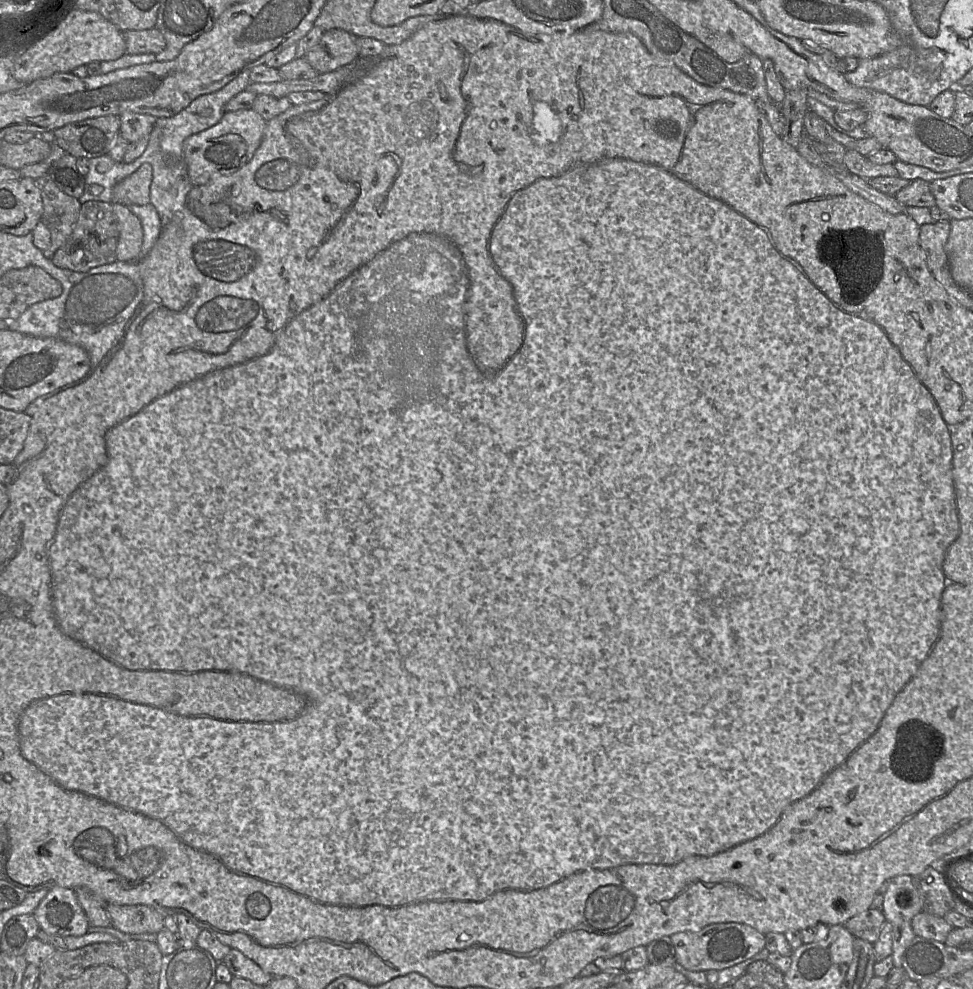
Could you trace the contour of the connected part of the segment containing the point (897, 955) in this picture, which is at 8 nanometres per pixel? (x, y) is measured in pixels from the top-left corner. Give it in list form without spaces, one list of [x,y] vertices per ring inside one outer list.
[[[911,875],[890,879],[884,897],[882,912],[893,927],[892,958],[895,967],[903,967],[903,954],[916,936],[912,919],[923,910],[923,903]]]

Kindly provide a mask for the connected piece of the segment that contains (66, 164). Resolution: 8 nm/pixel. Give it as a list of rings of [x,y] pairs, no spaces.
[[[64,153],[49,169],[49,175],[58,188],[69,196],[80,198],[84,192],[85,176],[77,169],[77,158]]]

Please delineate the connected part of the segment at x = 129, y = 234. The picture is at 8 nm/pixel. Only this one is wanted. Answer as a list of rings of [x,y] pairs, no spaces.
[[[119,203],[112,205],[119,227],[116,259],[124,262],[135,262],[142,249],[143,228],[141,222],[128,206]]]

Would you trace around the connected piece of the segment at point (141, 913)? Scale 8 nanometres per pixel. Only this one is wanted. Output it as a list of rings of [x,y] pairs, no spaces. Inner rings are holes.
[[[107,904],[111,926],[124,933],[158,933],[164,928],[163,915],[147,905]]]

